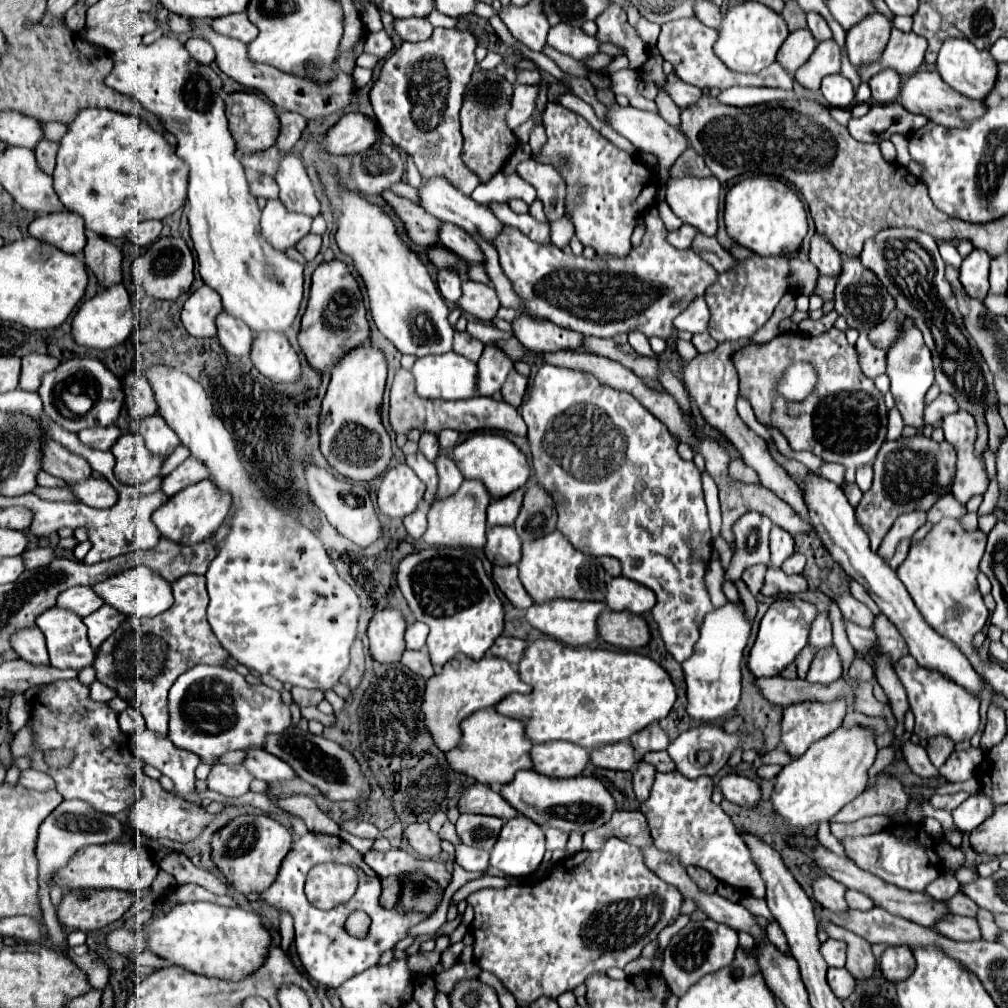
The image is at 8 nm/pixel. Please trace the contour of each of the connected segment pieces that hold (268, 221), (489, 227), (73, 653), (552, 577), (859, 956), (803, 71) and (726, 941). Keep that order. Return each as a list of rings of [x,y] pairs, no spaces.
[[[268,200],[266,208],[262,210],[262,234],[278,246],[278,250],[286,250],[296,246],[300,238],[310,232],[312,218],[300,212],[290,212],[280,200]]]
[[[432,178],[432,180],[424,180],[424,182],[426,182],[426,186],[418,194],[420,194],[422,208],[428,210],[432,216],[436,216],[442,222],[460,226],[470,236],[482,236],[486,242],[494,242],[496,236],[502,234],[504,224],[494,216],[494,212],[486,204],[478,204],[470,196],[460,194],[460,190],[448,186],[448,182],[444,182],[444,178]]]
[[[52,606],[52,610],[44,610],[36,618],[36,626],[46,638],[52,666],[82,670],[94,662],[86,626],[72,610]]]
[[[554,530],[544,538],[524,542],[518,570],[520,580],[526,592],[532,596],[534,604],[542,604],[554,598],[604,600],[606,596],[606,572],[600,566],[598,558],[578,552],[558,530]]]
[[[820,922],[820,924],[826,928],[830,938],[848,942],[846,968],[854,976],[854,980],[862,982],[862,980],[872,978],[874,970],[876,970],[876,958],[874,958],[874,954],[870,950],[870,944],[864,938],[860,938],[860,936],[856,936],[856,934],[836,926],[836,924],[830,924],[830,922]]]
[[[820,42],[816,46],[814,54],[808,58],[808,62],[794,72],[794,80],[808,90],[818,90],[822,78],[828,74],[836,74],[838,70],[840,70],[840,48],[838,48],[838,44],[836,42]]]
[[[710,918],[708,920],[698,920],[698,922],[688,922],[678,934],[672,936],[672,940],[668,942],[668,946],[664,950],[662,972],[664,972],[664,978],[668,980],[672,992],[680,998],[702,976],[712,974],[712,972],[728,966],[734,958],[736,946],[738,946],[736,930],[732,930],[724,924],[718,924]]]

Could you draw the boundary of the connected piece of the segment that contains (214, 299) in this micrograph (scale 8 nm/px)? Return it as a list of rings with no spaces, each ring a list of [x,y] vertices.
[[[202,286],[184,302],[182,324],[188,334],[196,338],[214,338],[216,336],[216,312],[222,310],[220,296],[210,288]]]

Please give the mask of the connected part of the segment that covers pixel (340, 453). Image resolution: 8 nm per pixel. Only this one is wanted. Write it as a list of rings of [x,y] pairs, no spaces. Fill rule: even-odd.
[[[360,346],[346,354],[332,370],[328,392],[320,410],[320,452],[330,468],[354,482],[378,478],[390,458],[390,436],[380,418],[380,404],[386,384],[386,360],[374,346]]]

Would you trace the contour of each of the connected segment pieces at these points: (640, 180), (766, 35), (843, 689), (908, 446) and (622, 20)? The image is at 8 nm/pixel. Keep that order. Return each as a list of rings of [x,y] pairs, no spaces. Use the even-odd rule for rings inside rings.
[[[548,102],[544,130],[548,130],[548,142],[538,162],[552,164],[564,174],[568,182],[568,212],[576,226],[576,238],[584,246],[592,246],[598,256],[626,256],[636,218],[656,200],[658,178],[652,178],[652,170],[640,158],[616,148],[582,116],[558,102]]]
[[[740,2],[734,8],[728,8],[722,20],[720,38],[714,46],[716,56],[724,60],[730,70],[736,72],[760,72],[764,66],[770,66],[776,60],[776,52],[782,42],[788,38],[786,20],[760,2]]]
[[[782,676],[774,678],[756,678],[754,680],[758,692],[768,700],[770,704],[780,704],[780,706],[790,706],[796,702],[806,702],[806,700],[818,700],[818,702],[832,702],[838,696],[844,696],[852,704],[852,690],[844,680],[836,680],[828,686],[824,684],[810,684],[808,680],[786,680]]]
[[[914,436],[914,438],[902,438],[884,442],[876,460],[874,460],[874,482],[868,492],[864,492],[860,504],[856,506],[856,522],[858,526],[868,534],[870,538],[870,550],[876,552],[882,538],[894,524],[894,520],[912,510],[930,510],[932,504],[946,492],[952,490],[952,474],[954,470],[938,472],[940,468],[938,458],[942,452],[938,452],[938,444],[934,444],[930,438]],[[934,476],[944,476],[946,484],[934,484]]]
[[[616,4],[608,6],[608,10],[604,10],[604,14],[596,18],[596,26],[598,26],[596,38],[600,42],[618,46],[630,60],[632,70],[640,70],[644,66],[644,62],[648,60],[647,46],[645,48],[644,42],[626,20],[624,10],[620,10],[620,6]]]

